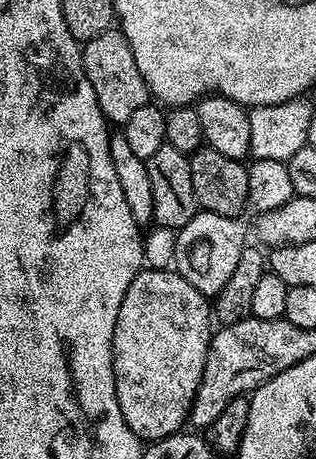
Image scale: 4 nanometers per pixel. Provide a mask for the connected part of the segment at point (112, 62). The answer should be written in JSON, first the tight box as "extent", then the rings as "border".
{"extent":[81,30,151,125],"border":[[[111,30],[100,34],[100,38],[85,41],[81,49],[86,77],[88,82],[92,82],[92,90],[96,90],[96,102],[111,125],[126,125],[133,112],[140,110],[140,106],[151,103],[150,88],[144,82],[139,67],[136,66],[132,46],[123,32]]]}

